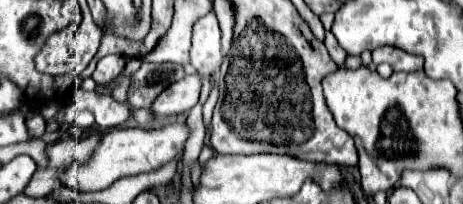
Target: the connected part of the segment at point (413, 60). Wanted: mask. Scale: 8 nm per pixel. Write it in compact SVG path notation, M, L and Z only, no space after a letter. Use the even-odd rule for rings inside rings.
M378 46L372 50L372 62L388 62L392 70L404 70L404 72L418 72L422 70L424 60L416 54L410 54L396 46Z

